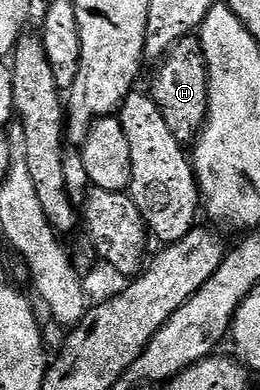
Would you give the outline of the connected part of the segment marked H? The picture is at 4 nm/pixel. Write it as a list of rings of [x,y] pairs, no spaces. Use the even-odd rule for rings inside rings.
[[[200,37],[180,38],[158,66],[161,67],[153,78],[151,96],[159,112],[163,112],[163,120],[167,120],[171,136],[175,136],[179,143],[192,143],[204,126],[209,111],[209,73],[205,67],[205,53]]]

